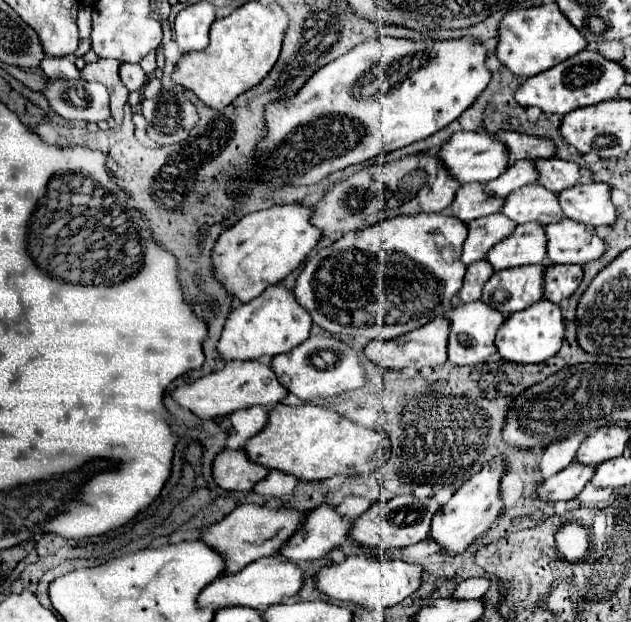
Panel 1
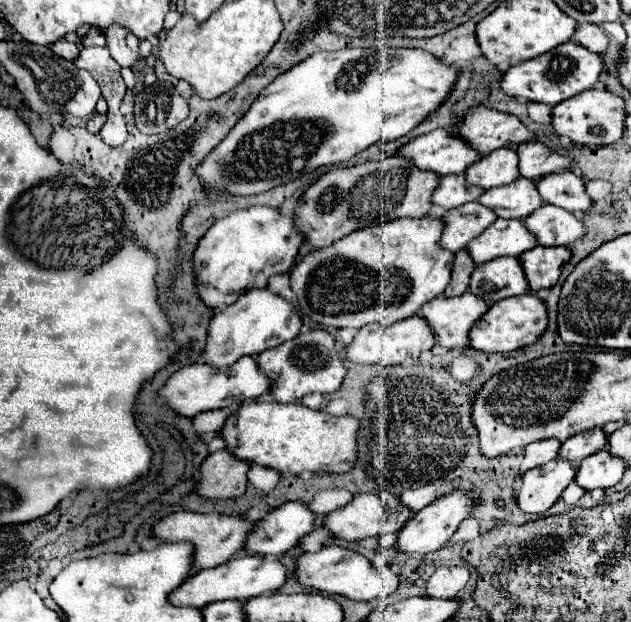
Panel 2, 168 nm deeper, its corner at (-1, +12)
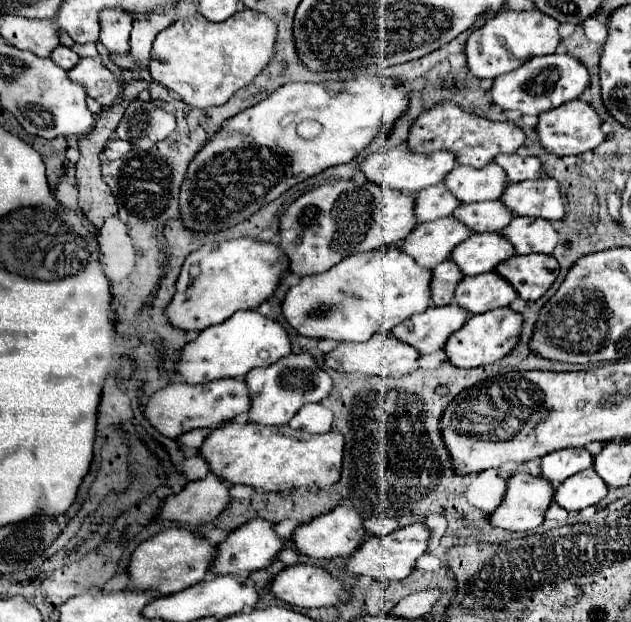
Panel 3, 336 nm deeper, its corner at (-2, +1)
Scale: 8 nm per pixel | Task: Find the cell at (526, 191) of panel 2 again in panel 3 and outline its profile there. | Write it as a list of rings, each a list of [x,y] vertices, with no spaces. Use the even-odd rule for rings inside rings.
[[[478,201],[470,205],[458,205],[452,217],[474,233],[496,233],[500,227],[508,225],[512,213],[500,201]]]

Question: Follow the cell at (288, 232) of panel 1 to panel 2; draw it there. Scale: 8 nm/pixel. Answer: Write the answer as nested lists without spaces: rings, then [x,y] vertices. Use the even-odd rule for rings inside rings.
[[[249,206],[217,220],[199,240],[195,250],[195,274],[199,296],[211,308],[233,304],[239,294],[261,288],[273,274],[289,272],[305,236],[295,228],[295,214],[283,214],[271,206]]]

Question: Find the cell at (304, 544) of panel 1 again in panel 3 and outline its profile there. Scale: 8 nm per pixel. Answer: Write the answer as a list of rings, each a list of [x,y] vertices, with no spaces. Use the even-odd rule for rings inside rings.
[[[252,519],[244,525],[240,525],[238,529],[230,531],[230,535],[222,543],[218,543],[210,573],[214,573],[214,575],[238,575],[238,573],[250,573],[250,571],[264,569],[272,563],[272,559],[278,555],[278,551],[284,547],[284,543],[286,543],[284,539],[276,537],[274,523],[264,521],[264,519]]]

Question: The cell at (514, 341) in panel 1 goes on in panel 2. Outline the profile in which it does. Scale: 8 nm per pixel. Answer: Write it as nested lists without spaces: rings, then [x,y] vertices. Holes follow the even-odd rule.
[[[527,292],[523,296],[513,296],[511,300],[499,300],[499,304],[493,304],[471,330],[471,348],[483,350],[483,352],[507,354],[507,352],[525,348],[529,344],[535,344],[545,334],[547,324],[549,324],[547,306],[537,294]]]

